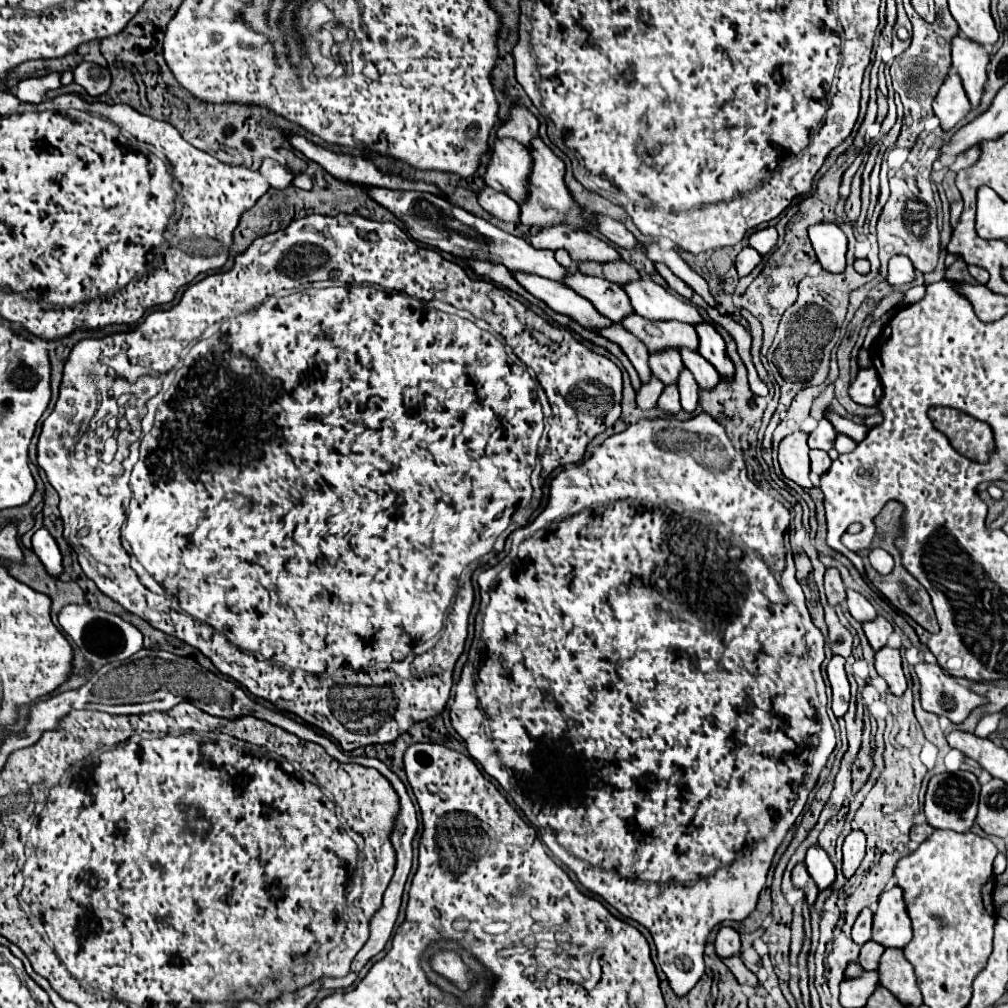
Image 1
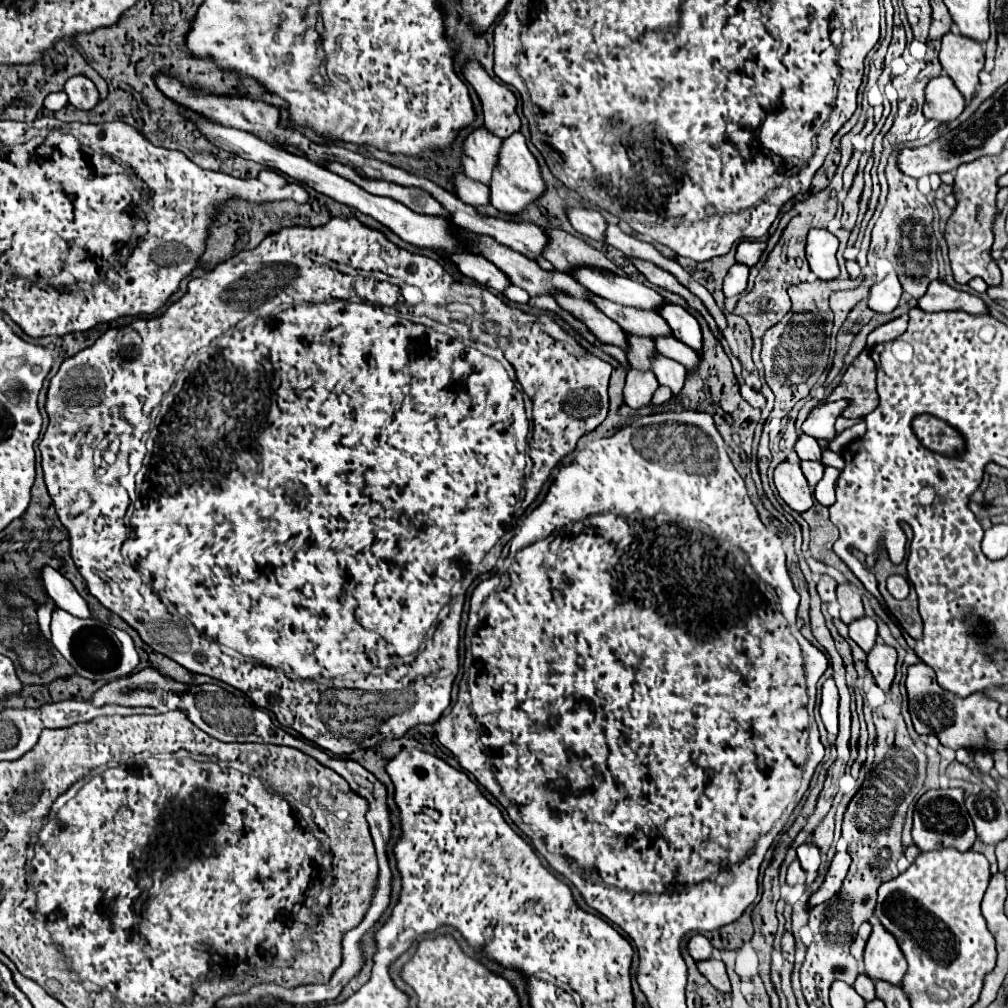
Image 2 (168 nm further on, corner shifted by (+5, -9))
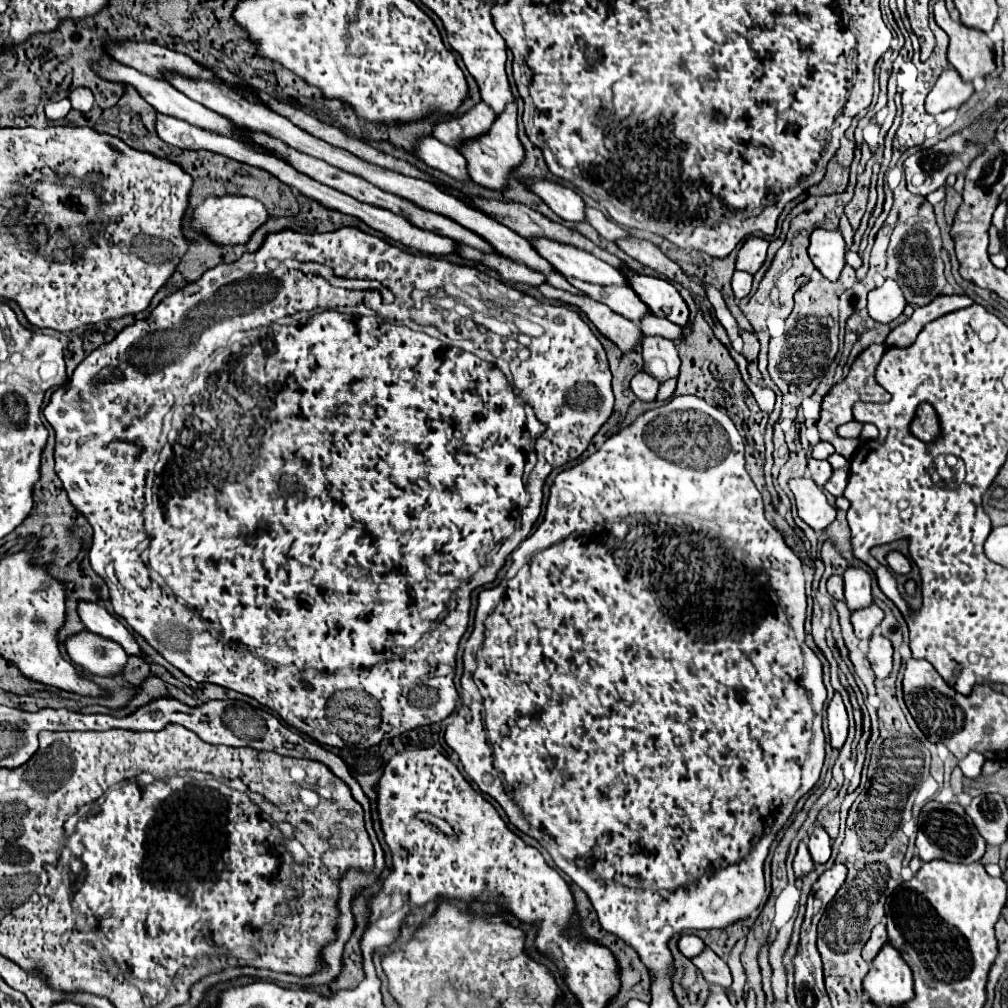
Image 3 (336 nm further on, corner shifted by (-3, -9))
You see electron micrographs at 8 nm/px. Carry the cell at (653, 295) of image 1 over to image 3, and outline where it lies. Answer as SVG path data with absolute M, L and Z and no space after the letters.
M532 238L530 244L536 248L540 256L544 256L544 260L548 260L548 264L552 264L552 268L556 268L556 272L564 276L572 276L600 286L608 286L608 284L628 286L620 270L612 268L610 264L592 256L586 250L548 238Z

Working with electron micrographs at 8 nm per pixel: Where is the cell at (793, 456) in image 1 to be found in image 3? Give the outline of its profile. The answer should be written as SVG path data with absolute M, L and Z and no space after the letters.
M794 478L790 480L790 488L796 498L798 516L814 530L822 532L836 518L836 508L828 504L824 492L814 484L812 478Z

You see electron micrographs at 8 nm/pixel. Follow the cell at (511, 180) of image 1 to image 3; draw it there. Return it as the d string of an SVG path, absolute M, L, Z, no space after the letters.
M478 102L474 108L460 116L452 116L450 120L444 120L432 128L432 136L436 136L440 142L456 148L460 142L468 142L492 126L496 114L488 104Z

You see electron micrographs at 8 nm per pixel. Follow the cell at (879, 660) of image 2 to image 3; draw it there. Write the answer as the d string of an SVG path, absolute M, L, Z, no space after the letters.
M872 634L870 642L868 642L870 650L868 650L868 660L870 660L870 666L876 674L876 678L884 680L890 670L892 670L892 644L888 638L884 638L882 634Z

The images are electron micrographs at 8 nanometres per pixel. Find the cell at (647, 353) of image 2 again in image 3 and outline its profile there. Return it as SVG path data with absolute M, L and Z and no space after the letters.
M540 284L538 286L544 298L550 300L560 300L562 304L568 306L576 306L580 308L590 322L600 330L600 334L604 338L608 338L610 342L614 342L622 352L630 352L634 350L634 346L640 342L642 334L640 328L634 326L630 320L626 320L624 316L612 312L608 306L596 302L596 300L588 300L588 296L580 296L580 294L568 294L568 292L560 292L558 288L552 288L550 284Z

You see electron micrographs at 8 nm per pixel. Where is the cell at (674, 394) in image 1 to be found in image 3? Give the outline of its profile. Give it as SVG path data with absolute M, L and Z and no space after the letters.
M666 380L660 384L660 390L658 390L658 400L670 400L674 396L674 390L676 390L676 380Z

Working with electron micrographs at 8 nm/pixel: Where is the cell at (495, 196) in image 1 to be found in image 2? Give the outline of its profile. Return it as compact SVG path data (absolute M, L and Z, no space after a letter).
M464 174L456 176L456 194L462 202L478 208L478 206L488 206L490 204L490 192L488 186L474 182L470 178L466 178Z

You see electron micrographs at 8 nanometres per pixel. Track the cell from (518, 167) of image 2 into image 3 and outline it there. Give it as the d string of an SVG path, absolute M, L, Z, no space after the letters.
M508 104L504 108L504 114L496 116L492 122L492 128L480 136L480 140L472 140L472 144L464 144L464 148L458 148L458 152L468 160L468 174L474 178L474 182L492 188L492 190L504 190L508 172L520 164L524 158L524 148L518 140L518 126L516 126L516 104Z

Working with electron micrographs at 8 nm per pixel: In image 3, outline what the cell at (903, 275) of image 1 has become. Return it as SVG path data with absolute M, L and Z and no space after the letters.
M886 280L880 288L868 294L868 316L880 324L890 324L896 320L906 306L904 294L894 280Z

